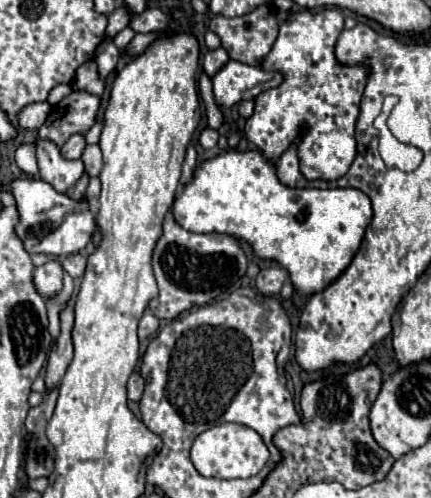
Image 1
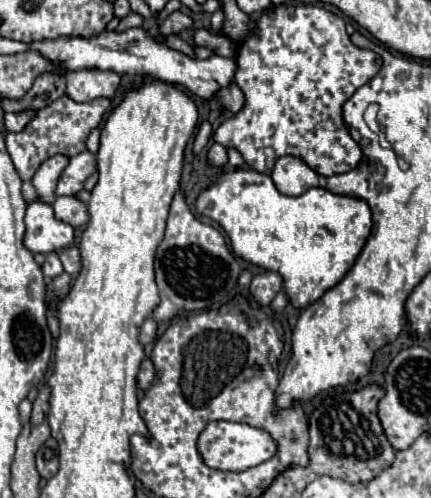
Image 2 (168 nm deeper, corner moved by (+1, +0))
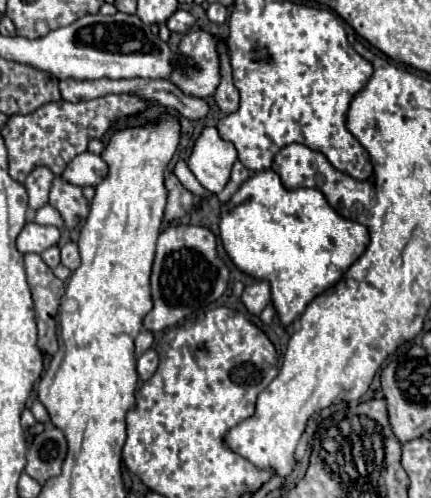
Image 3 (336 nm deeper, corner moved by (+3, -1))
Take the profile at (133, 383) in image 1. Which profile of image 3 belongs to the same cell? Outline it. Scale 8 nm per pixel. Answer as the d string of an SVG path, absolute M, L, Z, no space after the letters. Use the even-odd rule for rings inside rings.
M150 348L138 358L138 376L142 380L148 380L156 372L156 368L158 368L158 354L154 348Z

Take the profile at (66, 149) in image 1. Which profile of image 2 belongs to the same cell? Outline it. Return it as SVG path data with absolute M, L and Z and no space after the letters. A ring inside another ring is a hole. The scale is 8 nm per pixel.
M54 155L50 159L46 159L46 163L40 165L40 169L36 171L36 175L32 177L32 183L38 191L38 197L46 203L54 203L56 195L54 195L54 189L56 189L56 181L60 177L60 173L64 171L66 163L70 159L66 155Z

